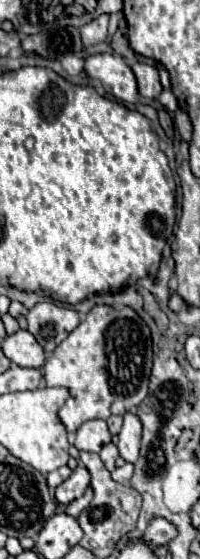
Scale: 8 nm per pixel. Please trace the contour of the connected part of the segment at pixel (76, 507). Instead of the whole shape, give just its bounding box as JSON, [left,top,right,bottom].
[65,489,91,517]

